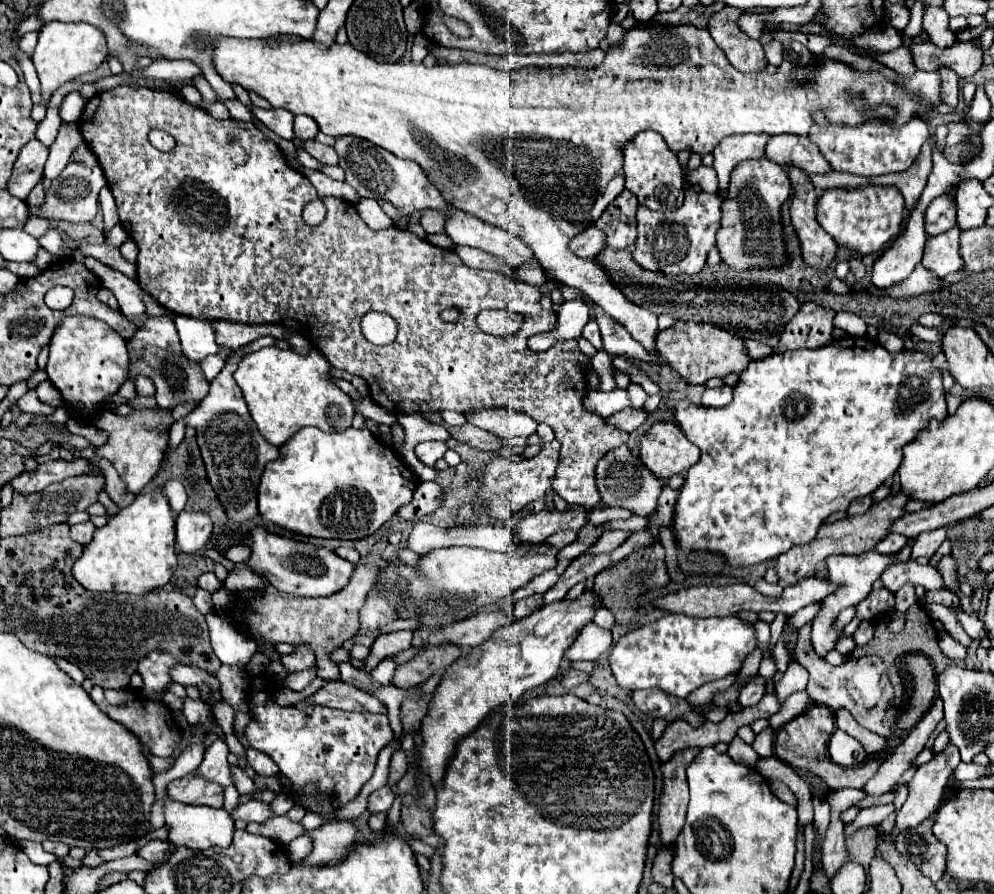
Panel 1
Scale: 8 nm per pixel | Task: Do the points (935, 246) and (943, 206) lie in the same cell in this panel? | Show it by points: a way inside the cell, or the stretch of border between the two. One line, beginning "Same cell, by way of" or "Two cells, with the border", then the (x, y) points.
Two cells, with the border (927, 237), (933, 237), (939, 235), (940, 233), (945, 233), (946, 231), (952, 229), (952, 227), (957, 226)

